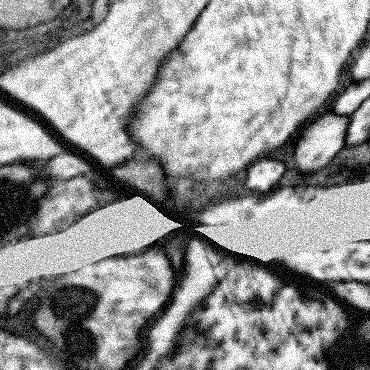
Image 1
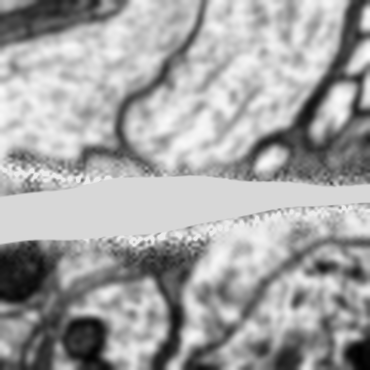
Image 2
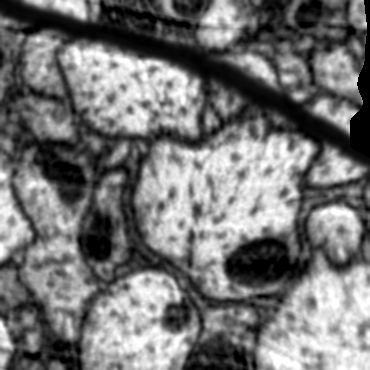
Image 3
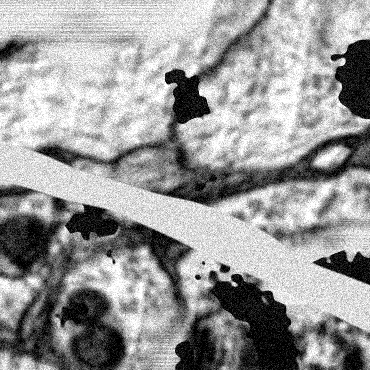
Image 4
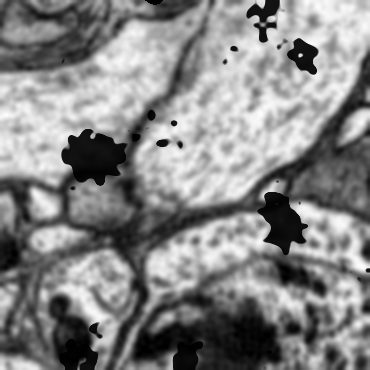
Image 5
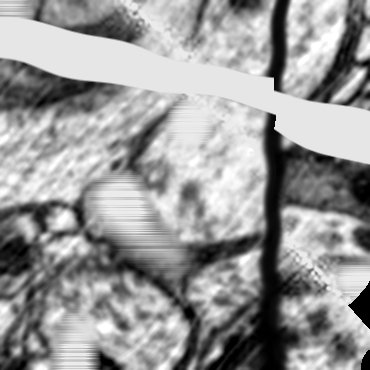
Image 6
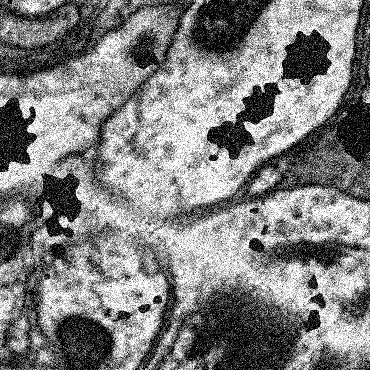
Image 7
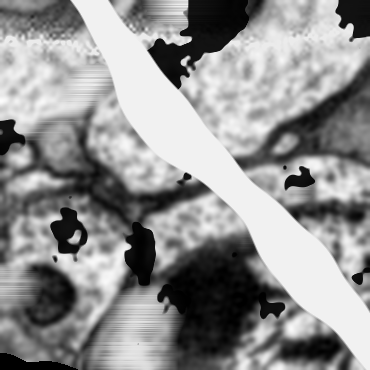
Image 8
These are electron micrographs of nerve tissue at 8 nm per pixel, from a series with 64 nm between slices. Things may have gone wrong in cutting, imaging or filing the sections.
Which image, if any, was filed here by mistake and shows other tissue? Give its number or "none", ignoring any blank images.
3

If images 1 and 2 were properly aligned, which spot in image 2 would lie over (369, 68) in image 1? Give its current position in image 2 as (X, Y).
(369, 31)

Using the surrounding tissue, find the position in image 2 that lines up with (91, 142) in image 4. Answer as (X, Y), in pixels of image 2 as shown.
(45, 136)

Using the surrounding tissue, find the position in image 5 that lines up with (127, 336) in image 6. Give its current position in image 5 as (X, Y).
(94, 295)

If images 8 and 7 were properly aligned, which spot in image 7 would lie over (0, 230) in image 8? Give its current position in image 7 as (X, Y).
(27, 282)

